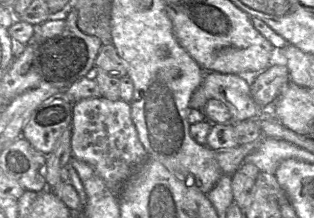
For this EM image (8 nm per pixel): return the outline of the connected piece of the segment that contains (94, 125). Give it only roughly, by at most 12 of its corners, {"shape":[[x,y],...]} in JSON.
{"shape":[[130,102],[72,104],[72,157],[117,198],[148,159]]}

